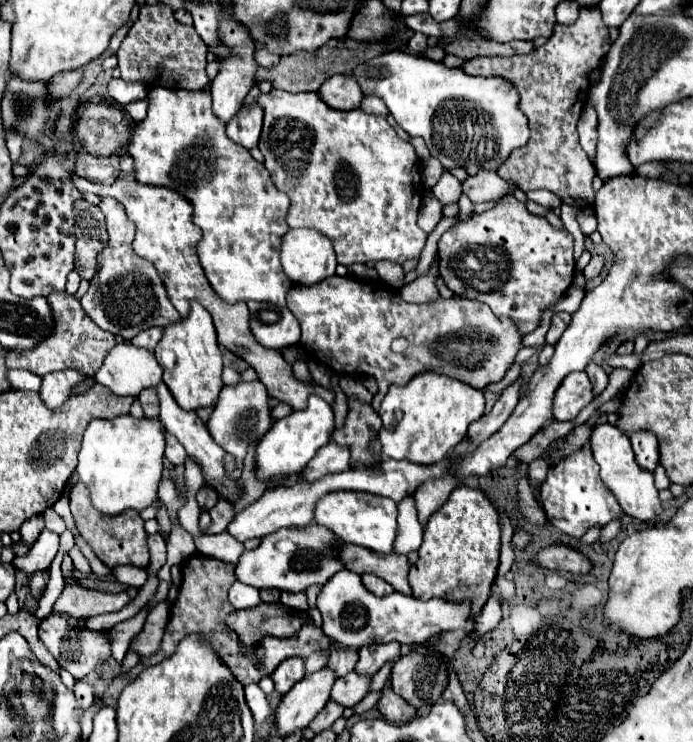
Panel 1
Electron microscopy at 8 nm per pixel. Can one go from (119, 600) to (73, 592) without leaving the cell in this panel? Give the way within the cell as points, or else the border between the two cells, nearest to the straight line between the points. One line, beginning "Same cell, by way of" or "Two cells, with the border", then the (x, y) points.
Same cell, by way of (96, 600)

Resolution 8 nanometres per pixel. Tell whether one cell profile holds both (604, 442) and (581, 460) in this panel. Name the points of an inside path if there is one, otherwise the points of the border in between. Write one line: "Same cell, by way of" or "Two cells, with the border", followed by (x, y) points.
Two cells, with the border (588, 446), (592, 450), (594, 461), (599, 465), (600, 479), (602, 479), (604, 487), (607, 487), (607, 490), (610, 490), (618, 501)

